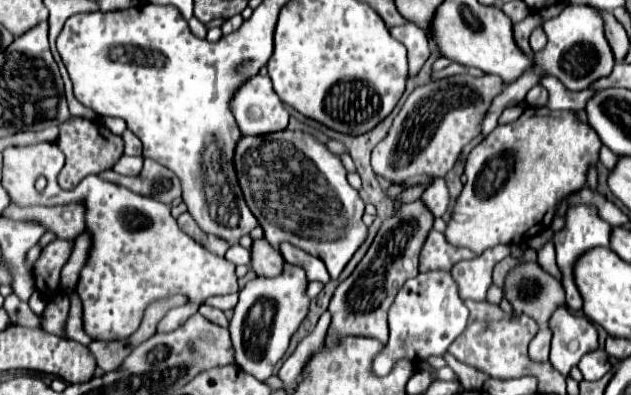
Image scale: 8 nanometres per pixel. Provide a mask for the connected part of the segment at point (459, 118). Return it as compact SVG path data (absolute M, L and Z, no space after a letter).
M489 74L481 78L449 76L415 88L395 116L389 134L371 154L375 174L387 178L389 182L401 182L403 178L411 178L415 174L447 174L455 166L459 150L475 138L479 118L483 118L491 98L499 94L499 90L503 90L503 82Z

